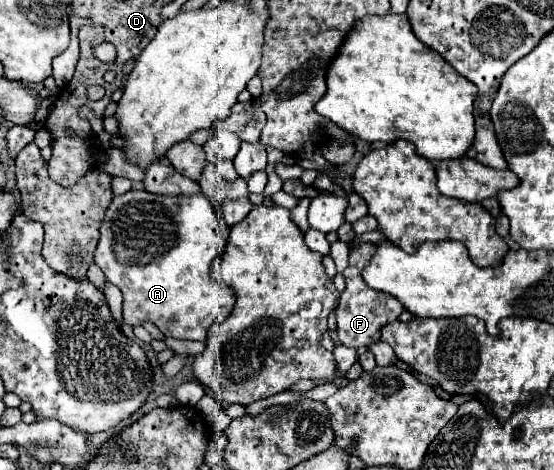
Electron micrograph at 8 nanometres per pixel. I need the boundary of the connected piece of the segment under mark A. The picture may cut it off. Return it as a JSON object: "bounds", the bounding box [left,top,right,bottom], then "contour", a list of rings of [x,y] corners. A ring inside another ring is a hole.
{"bounds":[95,191,235,341],"contour":[[[129,191],[125,195],[119,195],[111,201],[107,213],[105,213],[105,219],[101,223],[101,239],[99,239],[99,245],[97,245],[97,251],[95,251],[95,263],[101,267],[101,271],[107,275],[107,281],[113,283],[115,287],[121,289],[123,293],[123,321],[131,327],[137,327],[137,325],[143,325],[145,321],[153,323],[165,337],[175,337],[175,339],[193,339],[193,341],[205,341],[207,339],[207,331],[211,329],[211,325],[215,321],[223,321],[227,319],[227,315],[231,313],[233,309],[233,303],[235,303],[235,293],[231,289],[227,289],[227,285],[223,283],[215,283],[211,279],[211,269],[213,269],[213,263],[215,259],[219,259],[225,251],[225,245],[227,245],[227,239],[229,239],[229,227],[225,225],[223,219],[219,219],[219,215],[215,213],[213,205],[209,203],[209,199],[199,193],[199,195],[177,195],[177,197],[167,197],[167,195],[153,195],[153,193],[147,193],[147,191]]]}

